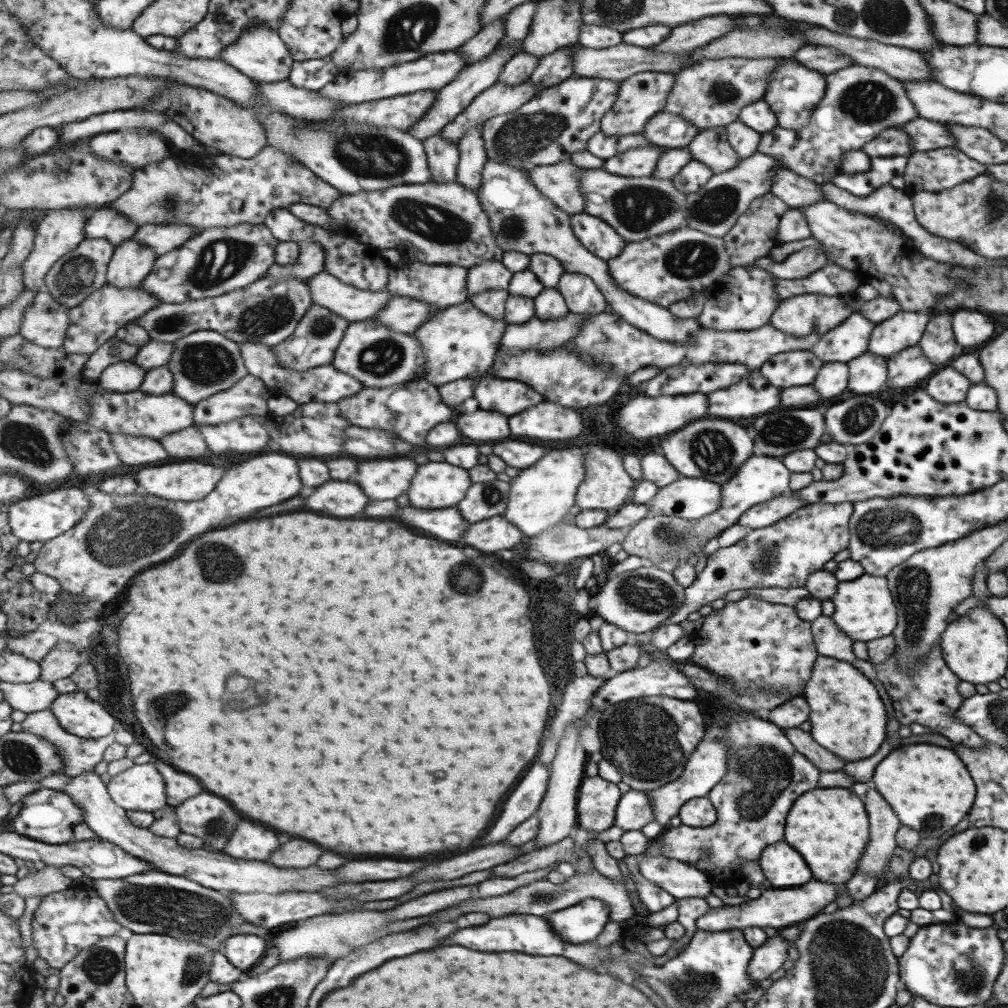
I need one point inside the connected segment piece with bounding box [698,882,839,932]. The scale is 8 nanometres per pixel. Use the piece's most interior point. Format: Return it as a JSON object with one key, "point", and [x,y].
{"point":[775,908]}

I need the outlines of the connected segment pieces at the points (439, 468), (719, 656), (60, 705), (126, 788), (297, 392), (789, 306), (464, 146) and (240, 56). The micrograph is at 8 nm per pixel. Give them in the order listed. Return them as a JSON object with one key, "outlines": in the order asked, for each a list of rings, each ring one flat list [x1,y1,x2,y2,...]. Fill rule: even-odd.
{"outlines":[[[445,460,428,461,417,472,409,490,411,504,427,510,458,506,474,484,469,471]],[[743,597,737,602,726,602,720,610,712,610,704,616,699,630,690,634,696,649,691,662,701,666,719,678,730,682,738,692,750,688,768,688,770,692,786,692,791,697,803,693,805,683,811,674,814,660,818,657,812,639,810,622,801,620,791,606,771,604,755,597]],[[85,691,61,694,51,709,67,732,81,738,108,737,119,727,105,706,88,698]],[[151,762,133,766,111,777,108,783,113,800,125,810,155,812,168,805,168,786]],[[255,342,240,343,246,365,251,375,265,381,270,390,276,389,283,395,291,397,300,405,310,402,341,402,349,396,355,396,363,390,361,384,354,376,337,370,332,364,318,366,311,370,291,370,281,366,276,360,277,357,272,349,273,346,265,346]],[[801,294,783,300,769,322,791,337,804,337,813,332,822,335,850,314,851,310,841,304,839,296]],[[483,125,467,131,458,142,460,147,460,166,457,182,477,191,483,182,483,169,488,161,488,152,483,139]],[[267,24,253,26,251,30,245,30,245,34,241,34,241,37,228,46,222,59,241,73,250,76,255,82,268,83,289,79,296,61,284,39,277,31,271,30]]]}

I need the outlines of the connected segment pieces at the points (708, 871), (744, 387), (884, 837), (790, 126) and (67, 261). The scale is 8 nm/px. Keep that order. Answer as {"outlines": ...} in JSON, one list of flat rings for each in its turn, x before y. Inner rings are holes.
{"outlines":[[[726,714,727,773,707,794,716,812,713,824,695,828,668,827,662,832,662,854,699,866,713,885,733,886,741,878,742,862,757,860,767,844,783,840,783,822,791,802,817,786,819,770,793,750,783,729,759,714]],[[753,370,745,380,725,388,725,390,715,390,707,394,709,398,709,414,717,416,717,418,749,418,749,416,757,416,763,414,771,408,775,408,779,404,779,390,775,386,769,386,765,382,765,378]],[[867,790,861,802,865,804,869,818,869,842,865,846,865,854,861,854,857,862,857,870,875,876,882,883,883,868,896,847,895,833,899,822,889,804,875,790]],[[785,60,768,74,768,85,765,89,763,101,775,114,777,127,784,130,799,130,807,126,810,114,815,105,821,100,825,90,825,74,816,70,807,70,795,62]],[[85,238,84,241,59,262,56,262,46,278,46,290,57,302,75,308,94,292,106,285,108,266,112,261,116,248,106,238]]]}

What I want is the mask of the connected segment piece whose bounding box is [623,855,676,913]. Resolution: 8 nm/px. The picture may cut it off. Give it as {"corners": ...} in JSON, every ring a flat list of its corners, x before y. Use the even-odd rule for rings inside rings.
{"corners":[[626,855,623,858,623,862,625,863,630,879,633,880,640,900,649,910,649,913,661,912,661,910,665,910,667,906,671,906,673,902,676,902,675,896,668,890,657,886,657,884,651,882,651,880,640,873,638,868,639,864,633,855]]}

